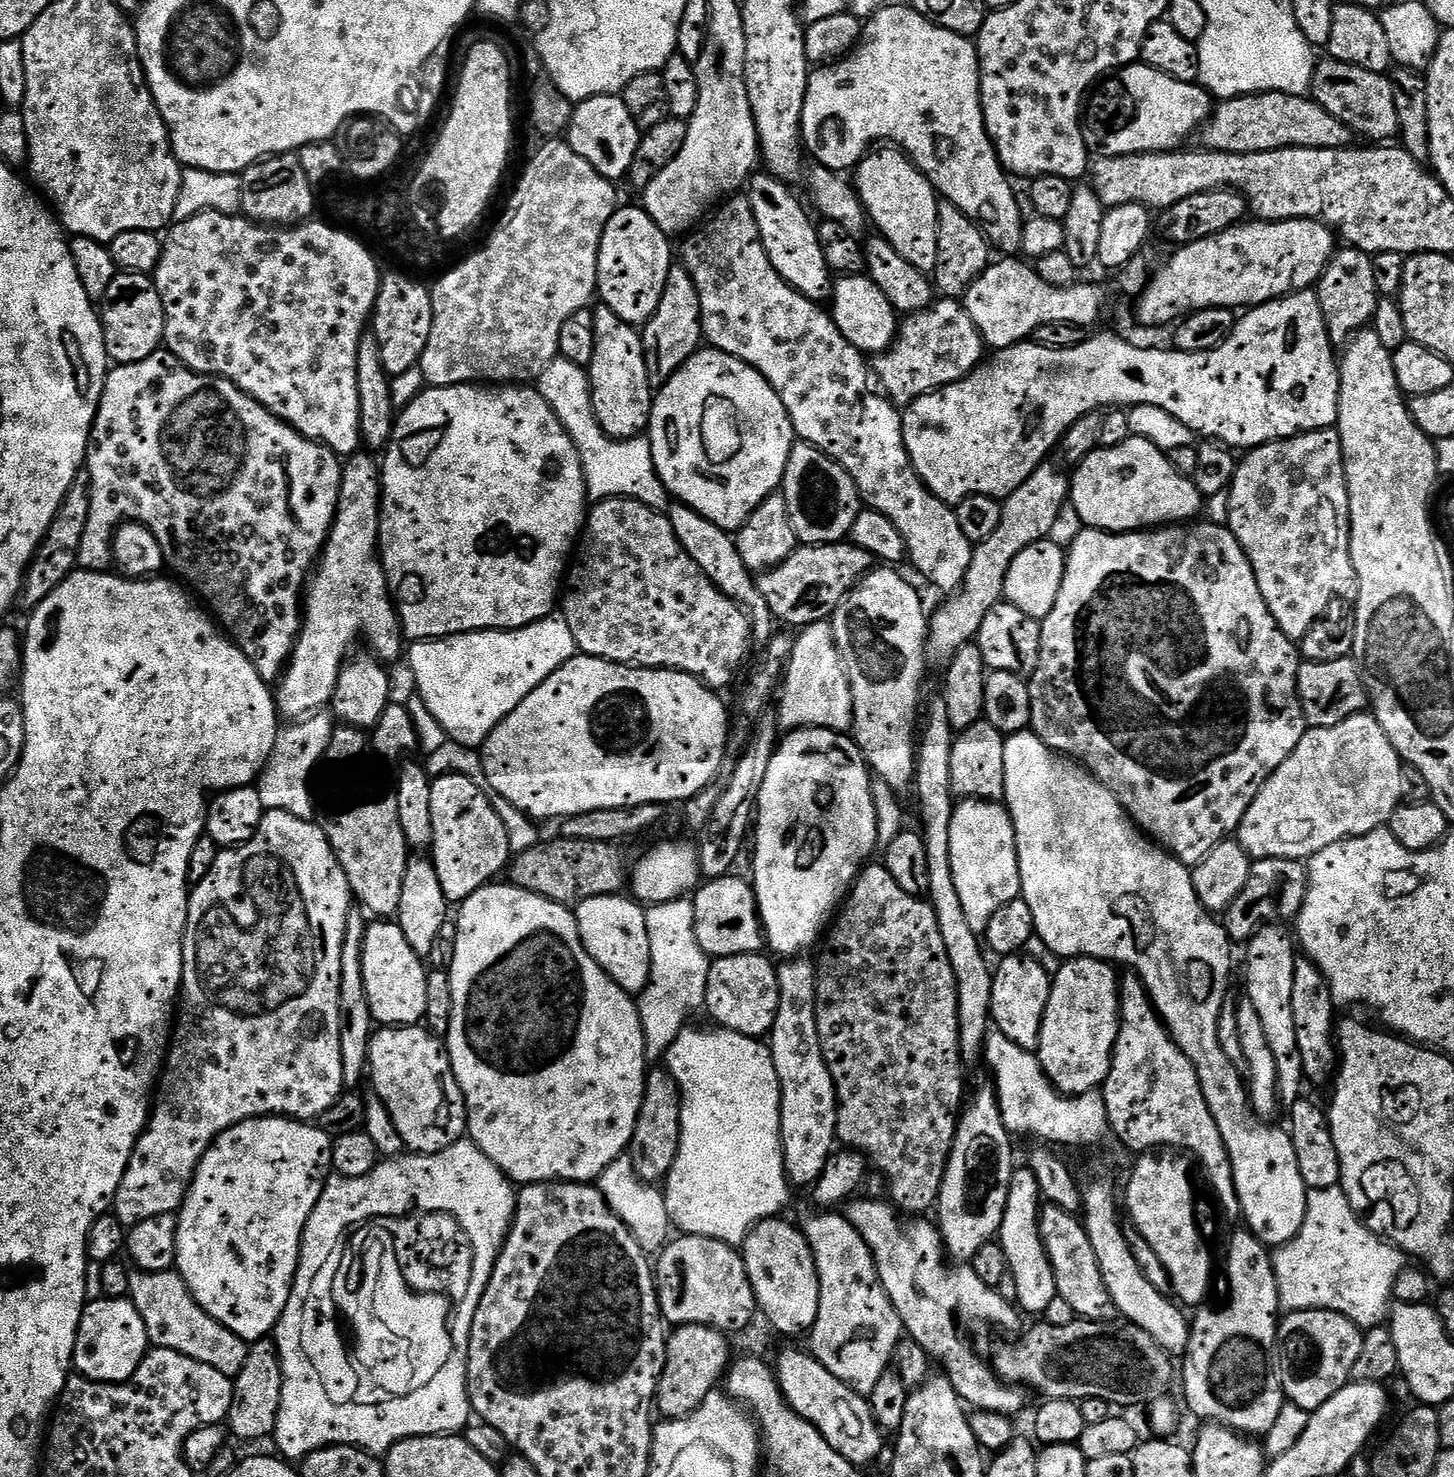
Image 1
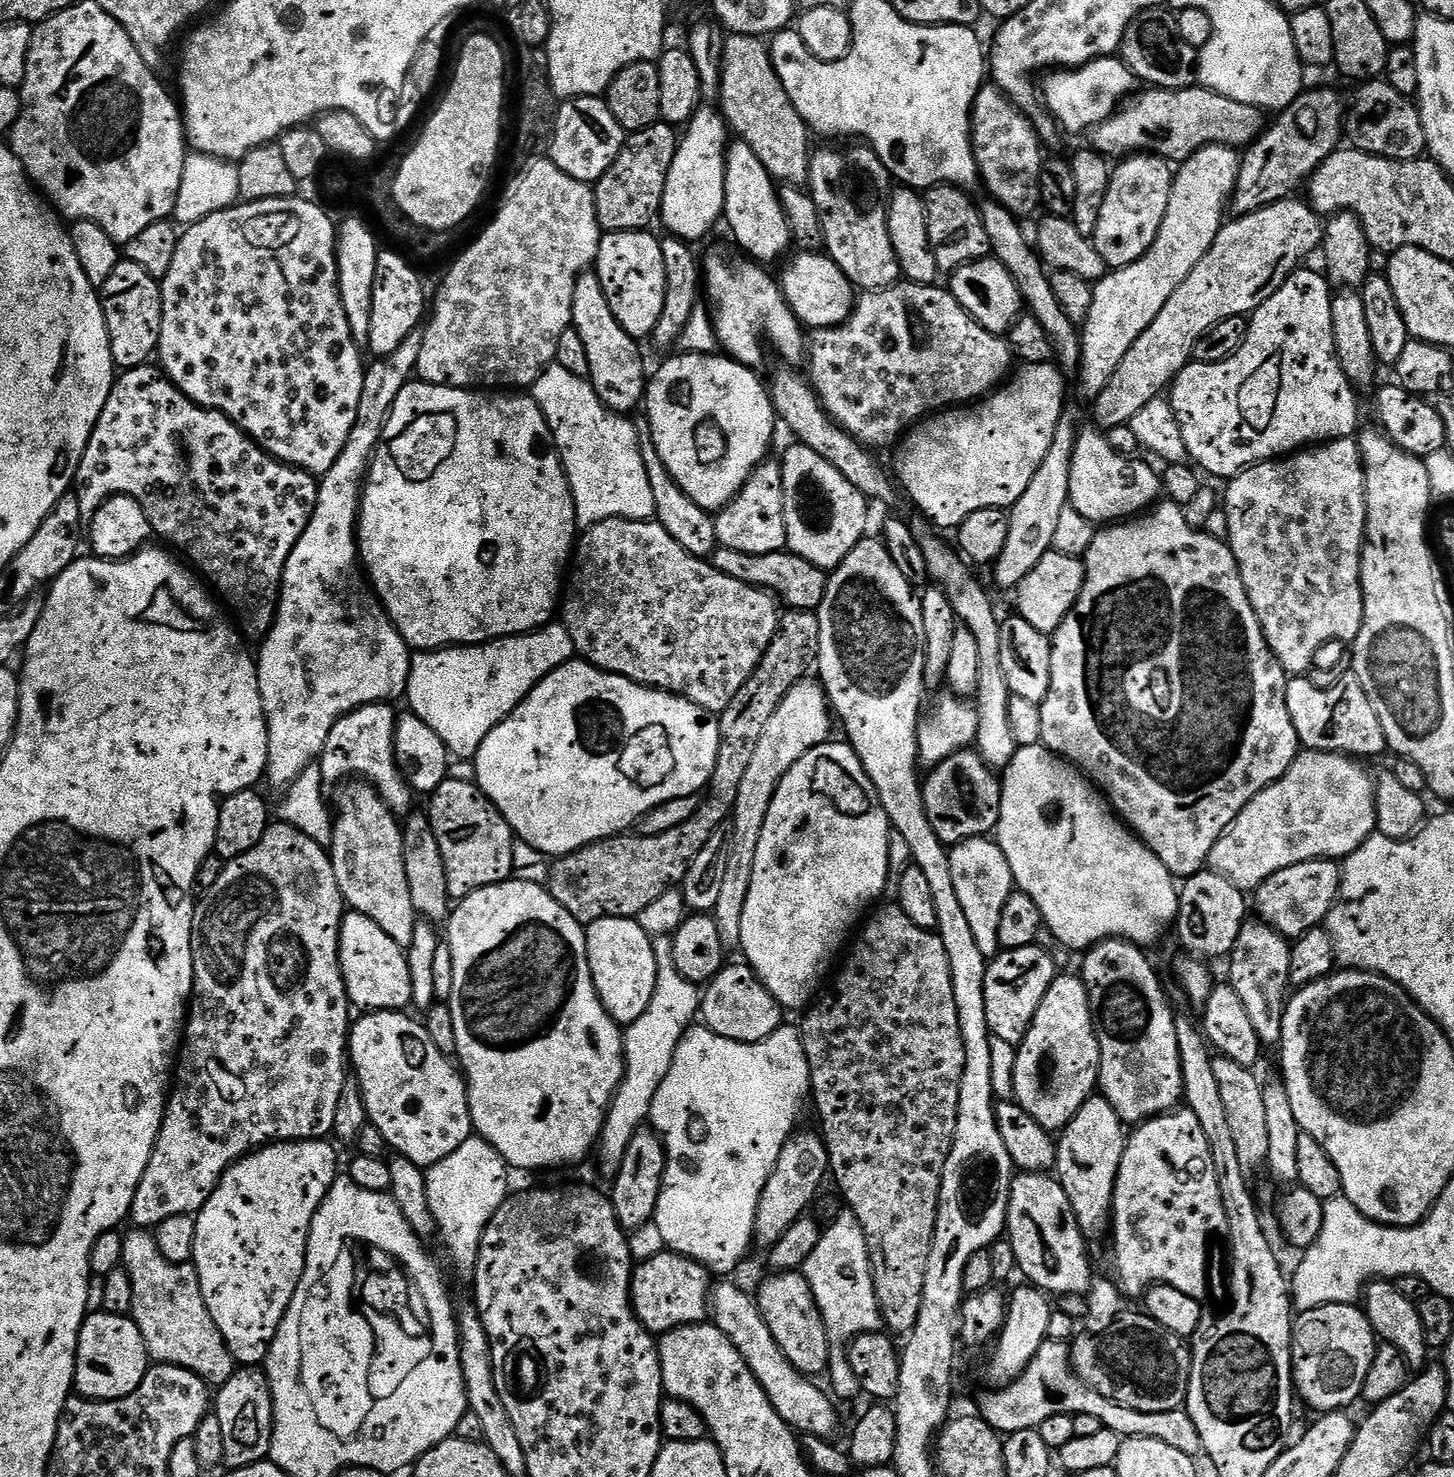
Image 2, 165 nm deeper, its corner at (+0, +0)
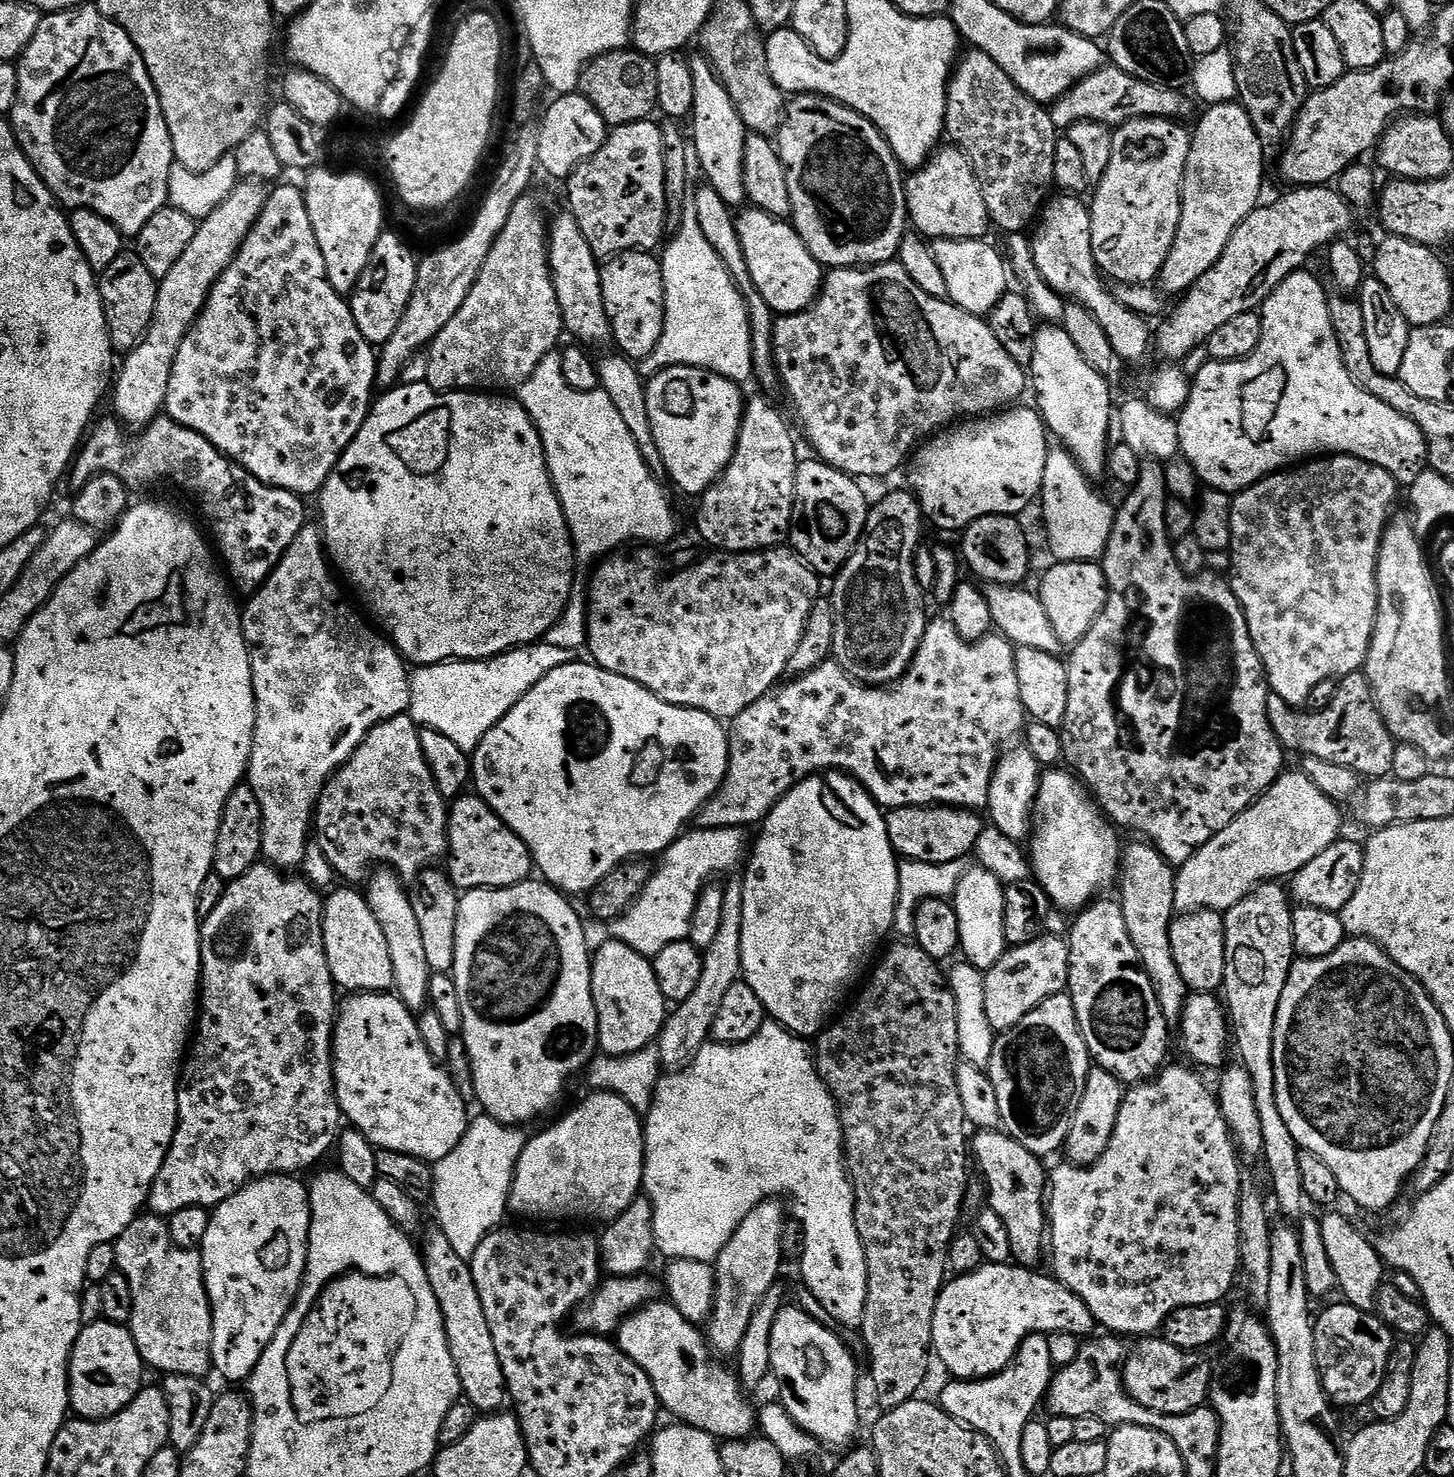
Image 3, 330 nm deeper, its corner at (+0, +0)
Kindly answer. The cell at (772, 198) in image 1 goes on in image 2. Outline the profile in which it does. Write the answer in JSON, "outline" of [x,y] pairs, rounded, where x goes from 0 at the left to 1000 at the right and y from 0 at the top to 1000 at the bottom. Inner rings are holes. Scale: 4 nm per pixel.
{"outline":[[[508,93],[504,94],[501,98],[499,110],[499,131],[498,132],[497,148],[501,149],[501,154],[509,167],[508,170],[525,180],[531,178],[543,167],[545,167],[545,156],[542,152],[542,146],[538,142],[538,137],[534,123],[521,110],[521,104],[513,99]]]}

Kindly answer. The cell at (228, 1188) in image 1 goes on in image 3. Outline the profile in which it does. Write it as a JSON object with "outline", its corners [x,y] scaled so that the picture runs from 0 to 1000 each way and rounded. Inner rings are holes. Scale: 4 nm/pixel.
{"outline":[[[201,795],[180,796],[145,819],[144,830],[136,847],[146,885],[146,926],[148,931],[154,934],[170,935],[206,875],[212,860],[212,833],[215,827],[212,806],[213,802]]]}

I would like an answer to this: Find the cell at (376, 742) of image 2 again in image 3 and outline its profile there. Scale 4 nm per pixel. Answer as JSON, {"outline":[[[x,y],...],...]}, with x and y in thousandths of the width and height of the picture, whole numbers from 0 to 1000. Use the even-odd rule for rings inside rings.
{"outline":[[[281,483],[272,485],[255,493],[246,508],[226,527],[217,544],[216,570],[221,573],[232,594],[240,599],[247,599],[257,586],[266,586],[276,596],[283,597],[308,579],[309,546],[290,510],[286,488]]]}

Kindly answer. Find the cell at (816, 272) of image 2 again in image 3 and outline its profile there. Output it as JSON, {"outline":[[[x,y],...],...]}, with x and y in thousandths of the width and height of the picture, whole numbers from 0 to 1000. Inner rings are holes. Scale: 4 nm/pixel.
{"outline":[[[515,140],[514,143],[510,143],[506,146],[506,155],[516,188],[521,199],[524,199],[524,202],[527,202],[527,207],[530,207],[532,212],[536,214],[554,211],[564,200],[567,182],[559,175],[557,169],[554,169],[552,161],[544,151],[535,149],[523,144],[522,141]]]}

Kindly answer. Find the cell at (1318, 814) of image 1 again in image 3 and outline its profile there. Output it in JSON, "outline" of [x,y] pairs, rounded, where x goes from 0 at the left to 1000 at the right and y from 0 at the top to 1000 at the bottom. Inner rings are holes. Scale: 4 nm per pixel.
{"outline":[[[896,522],[881,523],[880,527],[865,542],[860,544],[854,551],[851,551],[849,557],[846,557],[846,559],[835,565],[815,585],[811,586],[807,603],[809,617],[814,619],[831,615],[833,617],[841,619],[848,615],[855,607],[858,606],[865,599],[887,594],[895,586],[898,586],[898,584],[904,584],[904,581],[906,581],[909,575],[922,568],[922,548],[922,545],[913,540]]]}

